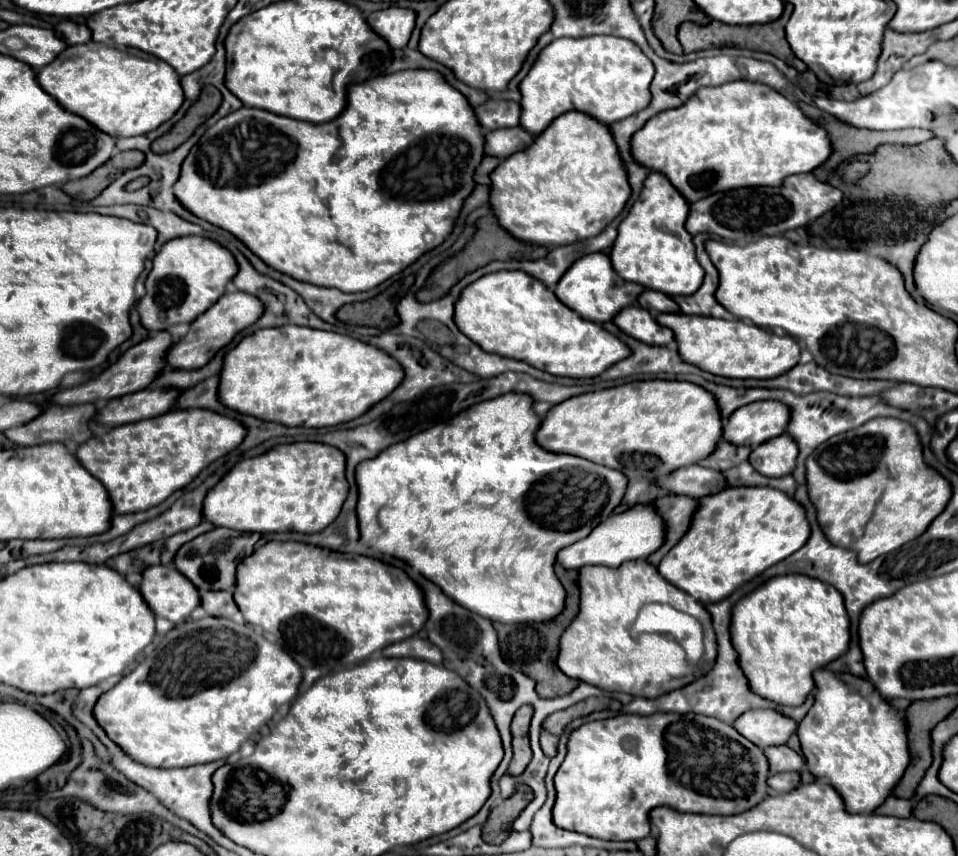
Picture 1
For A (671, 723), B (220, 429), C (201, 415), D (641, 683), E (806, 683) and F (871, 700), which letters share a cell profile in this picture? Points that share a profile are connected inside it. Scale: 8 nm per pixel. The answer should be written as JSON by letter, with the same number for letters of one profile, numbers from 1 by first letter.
{"A":1,"B":2,"C":2,"D":3,"E":4,"F":5}

